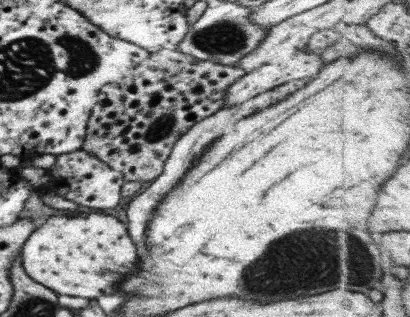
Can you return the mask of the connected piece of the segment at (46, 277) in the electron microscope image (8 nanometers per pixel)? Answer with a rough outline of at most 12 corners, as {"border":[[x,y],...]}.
{"border":[[51,216],[19,253],[23,271],[69,297],[117,291],[133,273],[123,223]]}

